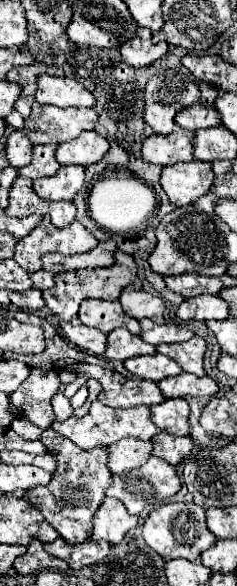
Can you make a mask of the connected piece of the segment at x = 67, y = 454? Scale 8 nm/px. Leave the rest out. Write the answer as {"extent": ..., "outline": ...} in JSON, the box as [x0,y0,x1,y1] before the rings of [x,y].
{"extent":[24,430,112,542],"outline":[[[44,430],[40,440],[60,440],[56,444],[48,444],[48,452],[56,458],[58,468],[52,474],[52,480],[46,486],[30,488],[24,496],[30,504],[34,504],[44,520],[68,542],[82,542],[90,538],[92,530],[92,516],[96,514],[98,506],[104,502],[104,492],[112,482],[112,474],[106,466],[106,448],[96,450],[82,450],[74,446],[68,438],[62,434],[50,430]]]}

